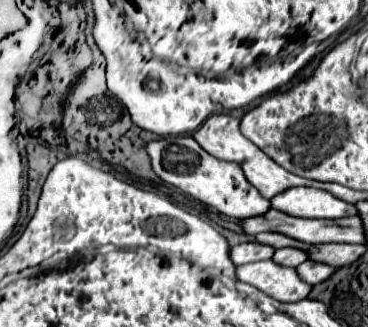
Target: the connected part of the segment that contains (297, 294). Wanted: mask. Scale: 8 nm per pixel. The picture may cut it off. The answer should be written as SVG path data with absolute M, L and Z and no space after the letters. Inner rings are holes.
M272 260L252 262L236 268L236 280L246 282L280 302L296 302L308 296L310 284L302 282L294 268L278 266Z

